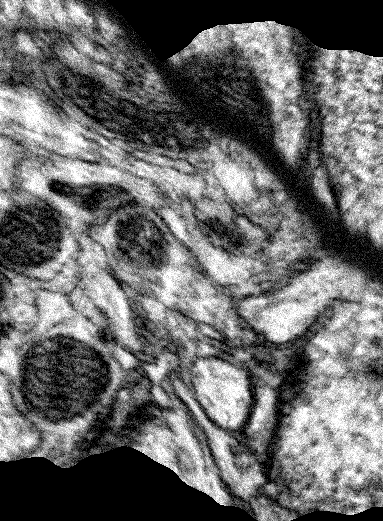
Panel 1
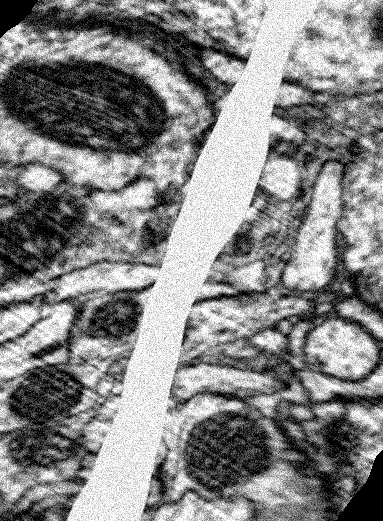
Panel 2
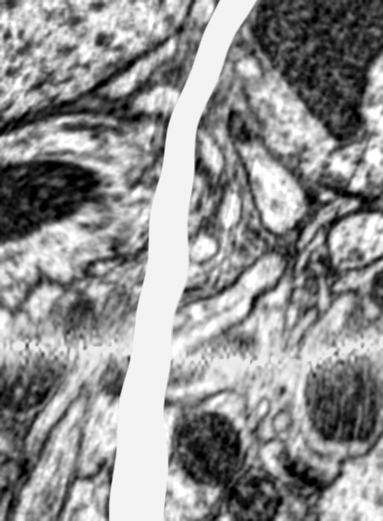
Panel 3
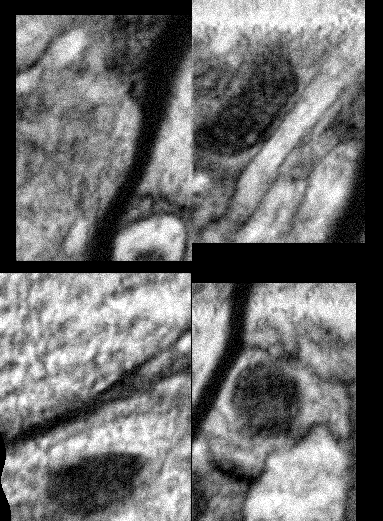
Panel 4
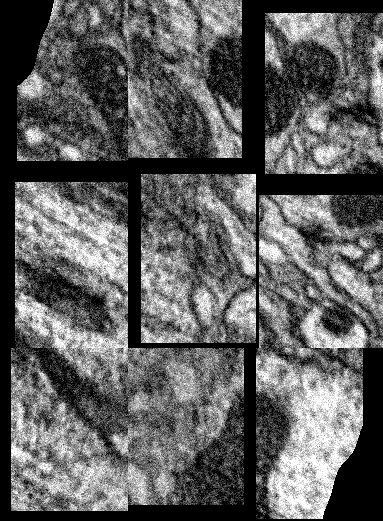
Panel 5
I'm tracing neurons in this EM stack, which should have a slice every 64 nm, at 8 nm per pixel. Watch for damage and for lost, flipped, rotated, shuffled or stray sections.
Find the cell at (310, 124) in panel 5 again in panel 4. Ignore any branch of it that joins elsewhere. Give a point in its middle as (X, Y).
(196, 455)

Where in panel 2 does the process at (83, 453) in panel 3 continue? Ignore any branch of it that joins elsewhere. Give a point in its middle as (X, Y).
(42, 344)

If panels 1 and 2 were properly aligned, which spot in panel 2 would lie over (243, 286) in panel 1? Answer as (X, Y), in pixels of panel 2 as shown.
(273, 272)

